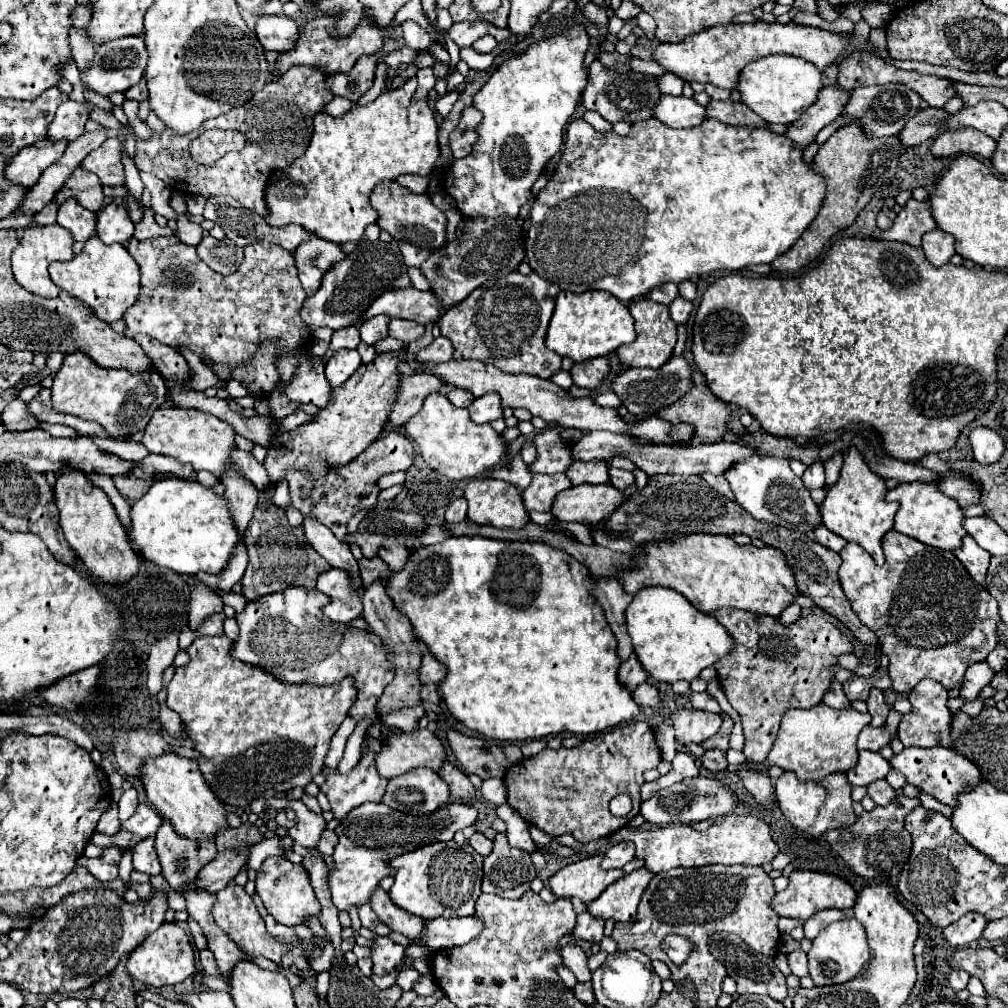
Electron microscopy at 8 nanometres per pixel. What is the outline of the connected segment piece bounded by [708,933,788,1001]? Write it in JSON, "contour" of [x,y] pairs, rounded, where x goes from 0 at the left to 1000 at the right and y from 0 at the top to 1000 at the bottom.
{"contour":[[[706,926],[702,930],[702,939],[704,945],[720,959],[722,967],[730,973],[732,983],[730,985],[752,985],[752,987],[762,987],[770,993],[776,993],[782,985],[780,985],[780,973],[778,967],[774,965],[774,961],[768,957],[766,949],[750,945],[748,941],[744,941],[732,928],[722,928],[722,926]]]}

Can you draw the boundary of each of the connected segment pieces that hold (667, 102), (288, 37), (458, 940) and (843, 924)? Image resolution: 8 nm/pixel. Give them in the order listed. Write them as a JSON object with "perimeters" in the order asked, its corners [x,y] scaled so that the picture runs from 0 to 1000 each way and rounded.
{"perimeters":[[[[659,94],[649,108],[649,116],[667,128],[677,128],[677,126],[687,128],[702,118],[700,106],[692,104],[688,98],[683,98],[679,94],[675,96]]],[[[260,15],[254,21],[254,35],[264,51],[284,53],[294,47],[298,31],[292,19],[284,15]]],[[[433,910],[433,912],[421,914],[417,932],[427,943],[437,943],[437,941],[464,936],[468,930],[476,926],[478,920],[480,918],[476,918],[472,910],[460,910],[460,912]]],[[[839,910],[835,914],[827,914],[821,920],[817,920],[812,926],[812,930],[806,934],[806,941],[802,943],[802,961],[804,969],[808,971],[808,977],[839,975],[855,963],[861,951],[863,951],[863,941],[859,936],[857,918],[849,910]]]]}

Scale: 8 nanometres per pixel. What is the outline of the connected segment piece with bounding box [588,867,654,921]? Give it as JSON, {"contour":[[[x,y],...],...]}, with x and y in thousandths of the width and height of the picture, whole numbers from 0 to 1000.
{"contour":[[[635,860],[625,868],[619,868],[611,876],[607,876],[593,892],[583,896],[583,904],[589,910],[609,912],[609,914],[625,914],[631,908],[631,900],[635,888],[647,872],[647,864]]]}

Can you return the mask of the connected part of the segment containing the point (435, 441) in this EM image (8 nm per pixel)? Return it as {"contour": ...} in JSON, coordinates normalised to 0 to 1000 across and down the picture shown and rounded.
{"contour":[[[429,390],[421,396],[421,402],[415,412],[411,412],[403,422],[403,432],[415,441],[417,451],[421,457],[440,473],[448,477],[456,475],[472,475],[478,473],[482,467],[492,463],[504,463],[506,465],[506,443],[504,439],[488,426],[488,422],[472,422],[464,406],[450,404],[442,392]]]}

